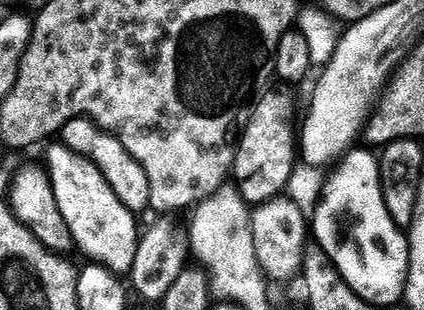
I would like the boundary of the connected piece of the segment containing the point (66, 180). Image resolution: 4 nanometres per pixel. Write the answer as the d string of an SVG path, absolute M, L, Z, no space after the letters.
M55 142L46 152L50 184L56 194L57 205L68 222L70 239L93 263L100 264L115 274L129 273L134 266L140 227L135 213L128 211L124 202L116 198L112 186L96 170L88 158L76 154L61 142Z

